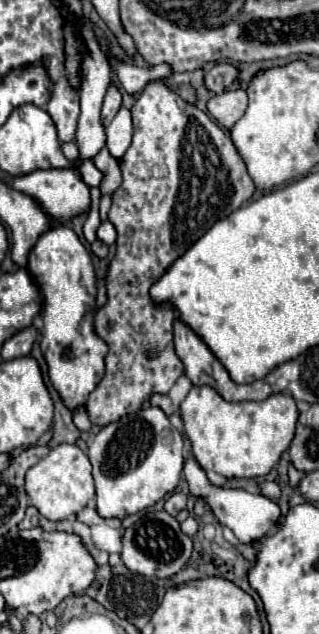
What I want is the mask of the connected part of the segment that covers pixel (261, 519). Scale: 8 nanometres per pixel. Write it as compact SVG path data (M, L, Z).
M185 461L183 475L185 475L187 483L189 483L191 495L203 497L207 501L207 505L213 509L219 523L229 527L241 543L245 543L245 545L255 543L255 541L263 539L277 525L281 513L279 513L277 503L273 503L271 499L267 499L263 495L253 495L253 493L243 491L243 489L221 489L217 485L211 485L205 471L201 467L197 467L197 463L193 463L193 461Z

